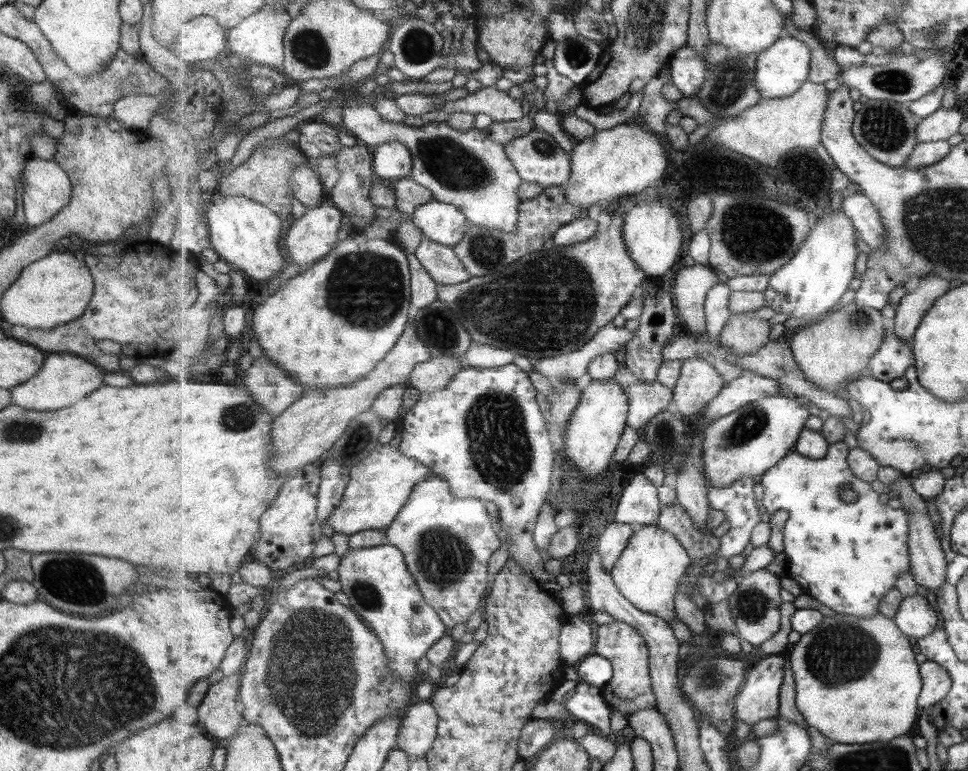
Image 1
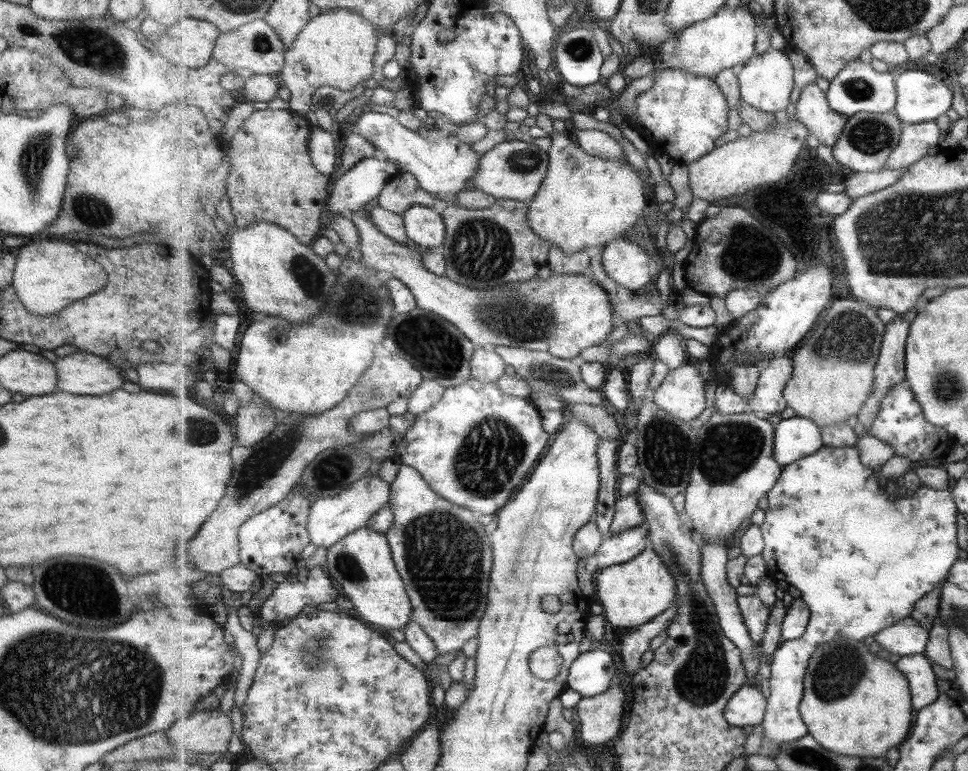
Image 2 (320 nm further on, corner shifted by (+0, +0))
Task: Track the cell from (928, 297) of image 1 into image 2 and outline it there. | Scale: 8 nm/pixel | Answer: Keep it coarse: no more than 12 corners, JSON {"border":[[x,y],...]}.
{"border":[[911,322],[887,324],[874,387],[857,416],[872,428],[882,402],[906,382]]}

